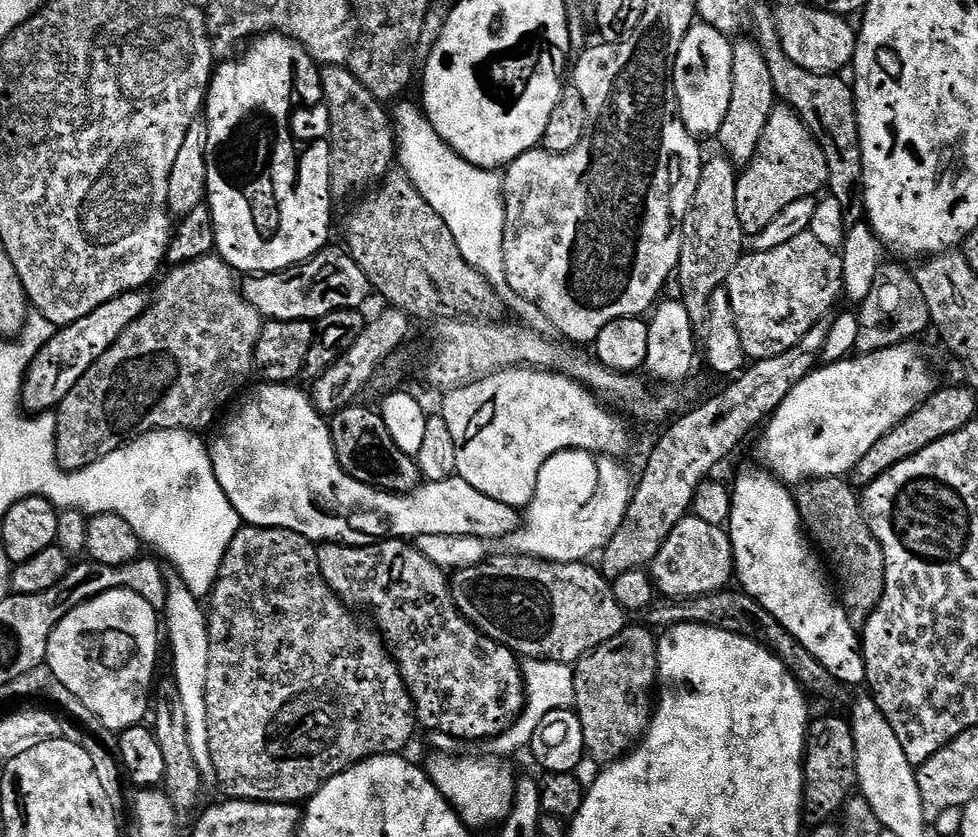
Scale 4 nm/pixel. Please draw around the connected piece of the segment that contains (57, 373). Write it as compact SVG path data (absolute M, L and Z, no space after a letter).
M145 288L121 291L106 303L100 304L86 318L65 325L56 336L39 347L35 358L29 363L21 392L21 408L28 414L44 414L59 407L66 395L78 384L90 366L118 340L142 313L152 304L153 291Z

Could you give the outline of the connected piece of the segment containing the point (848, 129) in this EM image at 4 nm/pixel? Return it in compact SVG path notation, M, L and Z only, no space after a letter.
M760 12L756 16L756 28L760 31L760 44L765 60L773 75L776 95L789 108L793 108L804 119L805 126L820 141L820 149L826 154L828 163L827 187L832 188L831 199L836 200L845 210L852 210L858 204L858 193L862 188L864 159L860 149L860 127L856 117L856 94L848 84L836 74L813 74L789 60L780 45L780 35L776 32L773 13Z

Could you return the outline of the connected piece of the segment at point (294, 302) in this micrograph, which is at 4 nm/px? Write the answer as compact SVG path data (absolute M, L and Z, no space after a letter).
M325 250L318 253L312 260L298 267L288 269L294 278L280 278L280 272L268 275L260 274L249 284L243 285L242 291L253 304L261 317L268 320L321 320L331 312L347 312L360 310L370 295L370 285L366 274L359 269L347 251L332 252Z

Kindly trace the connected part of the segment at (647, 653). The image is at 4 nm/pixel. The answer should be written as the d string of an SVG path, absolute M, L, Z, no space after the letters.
M624 627L618 635L610 638L584 656L574 668L576 674L576 703L574 711L580 717L584 731L584 747L587 755L607 766L616 763L632 751L647 733L654 711L654 689L658 684L658 640L648 628Z

